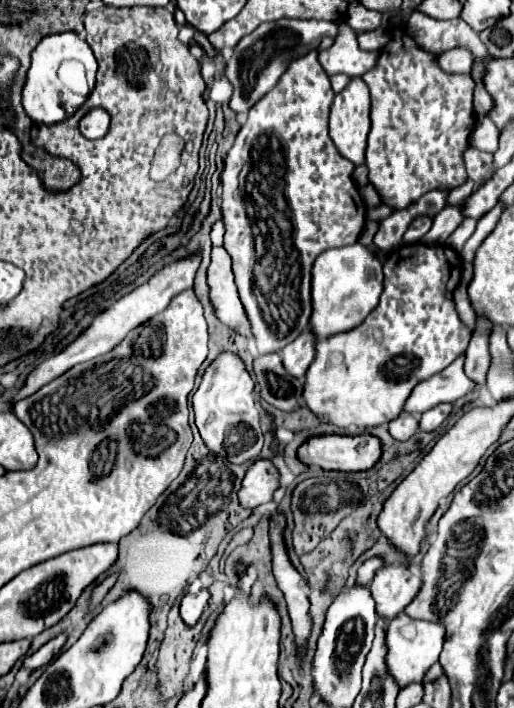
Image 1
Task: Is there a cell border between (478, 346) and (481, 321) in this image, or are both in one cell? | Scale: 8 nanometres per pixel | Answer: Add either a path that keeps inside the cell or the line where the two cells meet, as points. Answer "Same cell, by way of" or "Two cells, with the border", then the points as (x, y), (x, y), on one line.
Same cell, by way of (477, 334)

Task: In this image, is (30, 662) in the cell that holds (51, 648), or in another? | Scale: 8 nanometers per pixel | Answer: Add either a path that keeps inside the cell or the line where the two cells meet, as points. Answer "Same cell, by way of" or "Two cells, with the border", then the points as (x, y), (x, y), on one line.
Same cell, by way of (40, 658)

